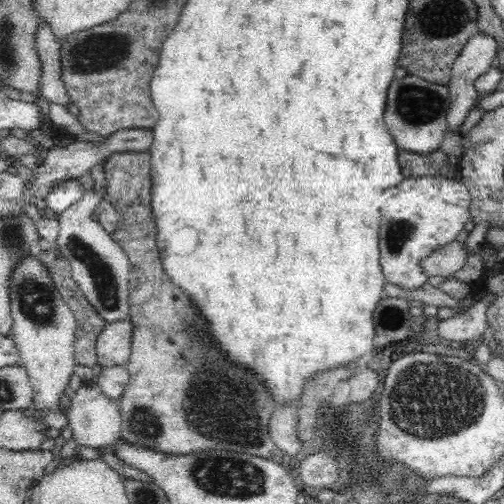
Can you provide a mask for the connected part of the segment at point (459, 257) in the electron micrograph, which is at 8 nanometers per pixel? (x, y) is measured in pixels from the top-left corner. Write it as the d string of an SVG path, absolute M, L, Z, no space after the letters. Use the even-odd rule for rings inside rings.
M452 241L450 244L436 249L429 257L421 261L421 270L426 273L426 278L431 276L452 277L454 272L460 271L465 266L466 250L462 243Z

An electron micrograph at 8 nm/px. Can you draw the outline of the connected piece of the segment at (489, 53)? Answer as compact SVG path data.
M476 33L469 38L462 53L451 67L451 79L447 84L451 99L451 107L447 118L448 129L459 132L459 128L466 118L468 111L476 107L476 102L478 102L481 96L476 92L476 89L474 89L474 81L490 67L496 65L496 58L499 50L496 39L492 38L489 34Z

